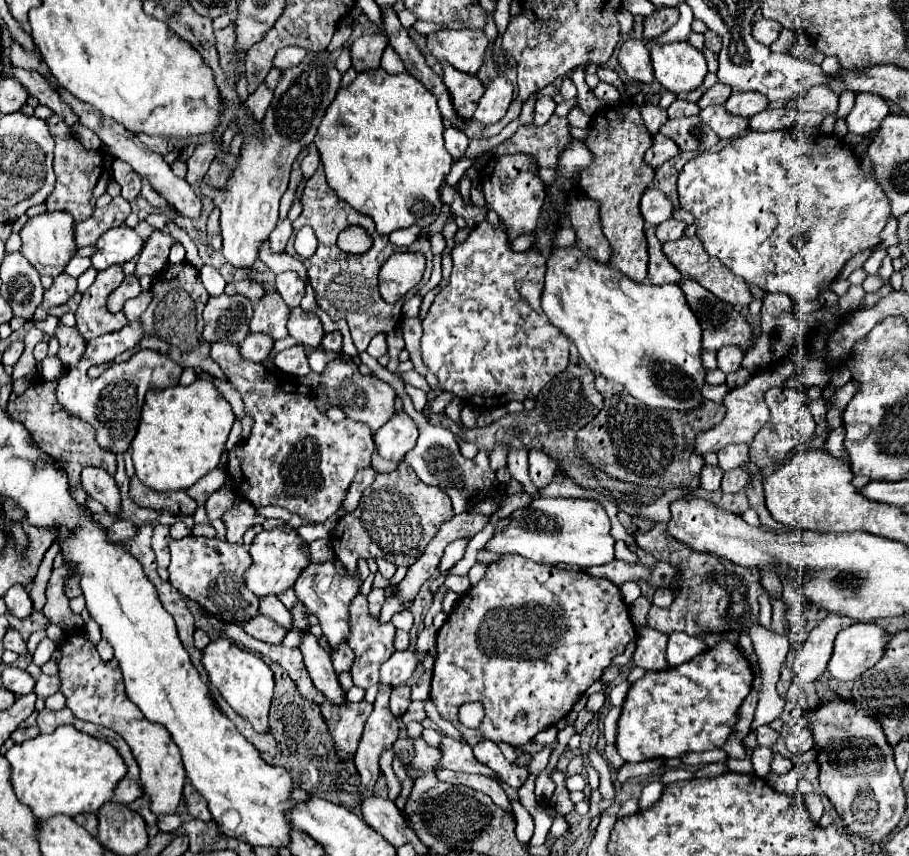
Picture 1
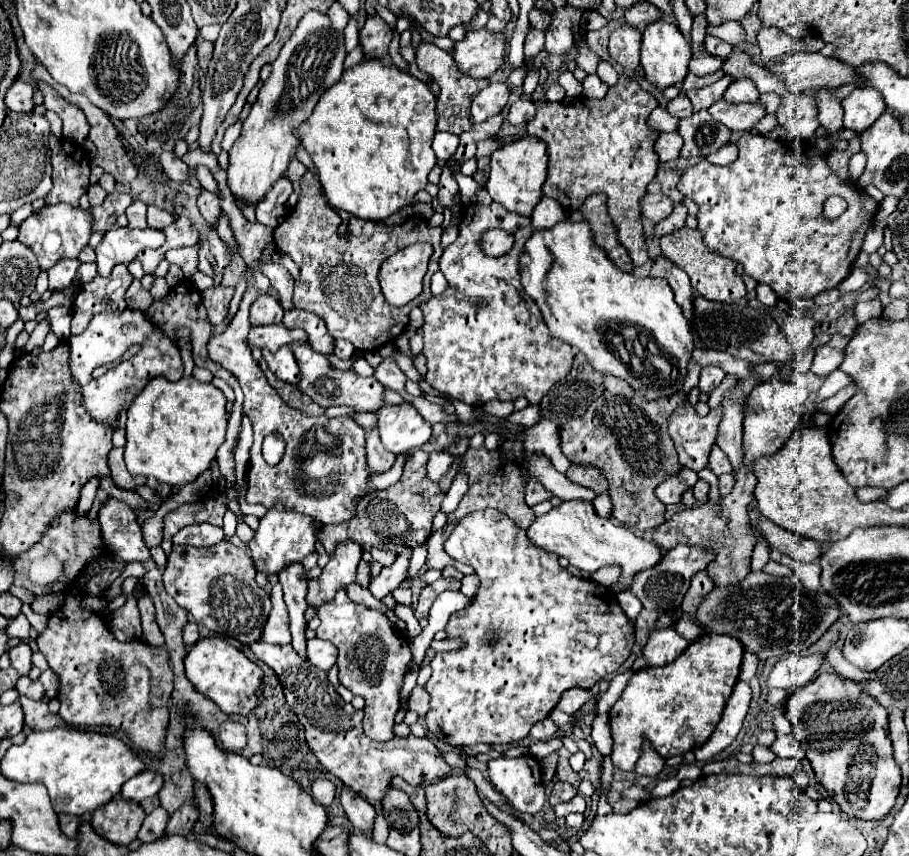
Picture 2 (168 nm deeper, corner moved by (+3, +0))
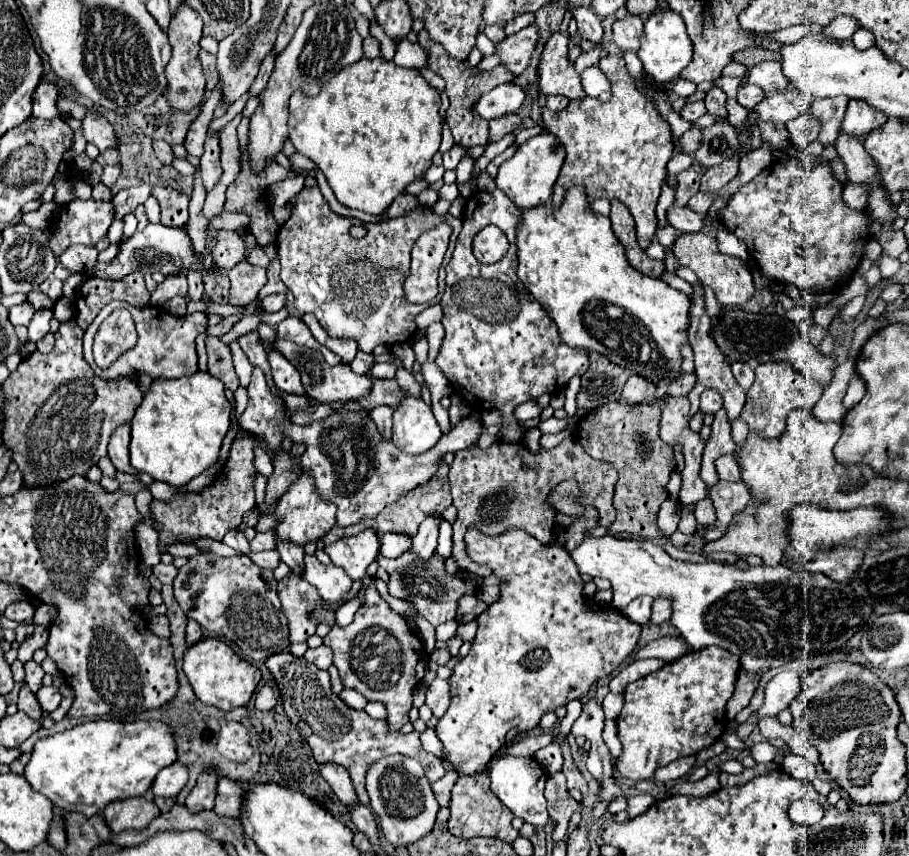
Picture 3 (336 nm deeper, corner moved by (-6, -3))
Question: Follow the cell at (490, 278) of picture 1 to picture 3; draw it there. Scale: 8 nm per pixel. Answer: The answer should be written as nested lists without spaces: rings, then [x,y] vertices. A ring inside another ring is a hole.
[[[498,188],[494,192],[474,192],[466,200],[464,208],[464,228],[456,240],[456,248],[452,254],[452,260],[446,266],[446,292],[442,296],[442,308],[444,318],[442,326],[446,330],[440,354],[436,358],[436,366],[444,372],[448,378],[452,390],[460,394],[472,410],[490,410],[496,408],[502,412],[506,424],[514,424],[514,408],[526,400],[534,400],[542,394],[556,394],[562,390],[574,376],[582,376],[588,370],[588,352],[576,350],[564,344],[558,336],[558,328],[552,322],[552,318],[542,310],[542,306],[532,298],[532,294],[526,290],[526,286],[518,280],[518,248],[516,248],[516,232],[518,222],[522,222],[522,212],[512,204],[504,192]],[[496,224],[502,232],[506,232],[510,240],[508,256],[502,258],[496,264],[484,266],[480,264],[472,254],[472,238],[476,232],[480,232],[484,226]]]

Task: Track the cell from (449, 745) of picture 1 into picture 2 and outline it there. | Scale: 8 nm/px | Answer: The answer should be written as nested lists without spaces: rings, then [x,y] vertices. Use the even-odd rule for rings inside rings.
[[[259,641],[251,645],[251,651],[259,661],[267,663],[279,677],[287,707],[299,717],[299,723],[305,727],[307,745],[315,753],[323,769],[339,777],[357,795],[365,797],[367,801],[375,801],[373,805],[383,799],[391,775],[403,777],[409,785],[425,787],[451,773],[451,767],[443,761],[439,749],[427,737],[419,739],[415,735],[407,735],[393,737],[385,743],[371,741],[363,733],[363,711],[357,711],[351,703],[345,703],[335,691],[335,687],[327,679],[323,679],[327,677],[327,673],[315,669],[309,661],[303,661],[303,657],[299,657],[295,649],[291,649],[291,645],[277,647]]]

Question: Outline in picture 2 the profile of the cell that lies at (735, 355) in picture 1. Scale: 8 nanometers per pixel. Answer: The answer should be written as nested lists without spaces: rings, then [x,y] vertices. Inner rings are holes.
[[[707,365],[707,367],[701,369],[701,377],[699,377],[699,385],[697,387],[699,387],[701,393],[709,395],[709,393],[713,393],[713,389],[719,387],[719,383],[723,381],[723,377],[725,377],[725,371],[721,367]]]

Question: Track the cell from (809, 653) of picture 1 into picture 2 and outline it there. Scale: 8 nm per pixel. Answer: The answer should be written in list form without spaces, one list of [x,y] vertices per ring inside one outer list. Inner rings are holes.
[[[789,655],[787,659],[779,661],[773,671],[767,677],[767,687],[773,689],[789,689],[795,691],[797,687],[807,685],[819,675],[819,669],[823,665],[823,655]]]

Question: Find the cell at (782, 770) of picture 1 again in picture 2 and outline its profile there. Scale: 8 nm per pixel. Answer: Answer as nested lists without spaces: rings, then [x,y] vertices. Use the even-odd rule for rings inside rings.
[[[755,745],[751,755],[753,755],[755,763],[769,763],[769,761],[773,761],[777,757],[769,747],[761,747],[761,745]]]

